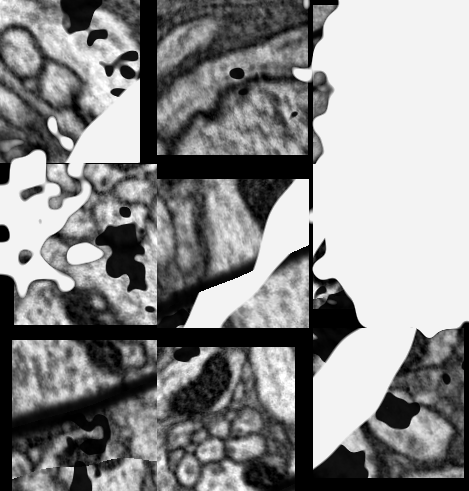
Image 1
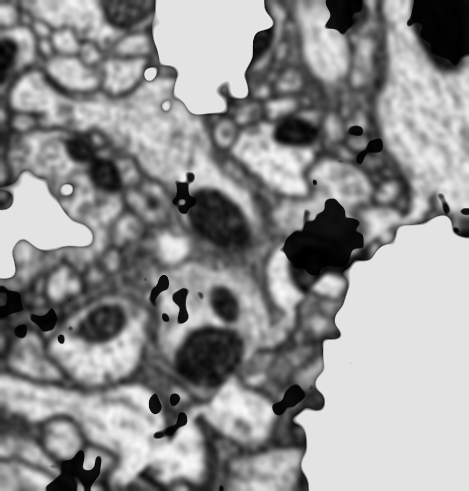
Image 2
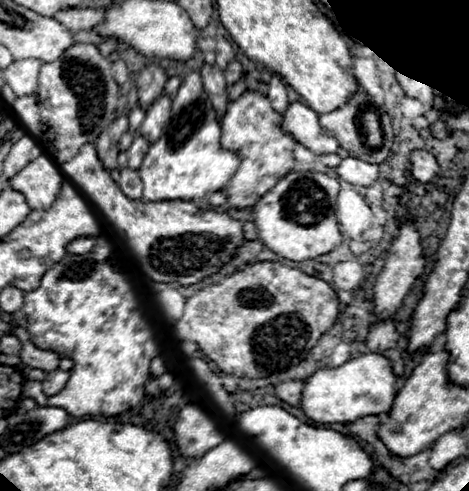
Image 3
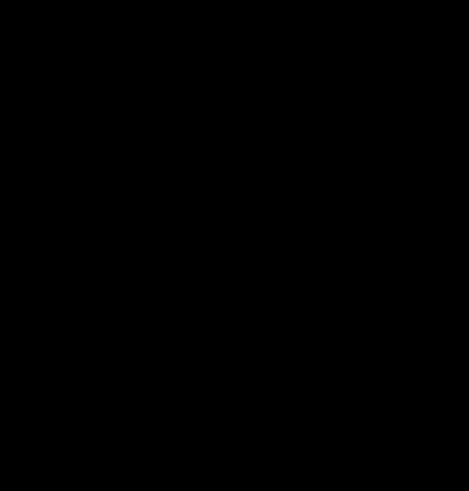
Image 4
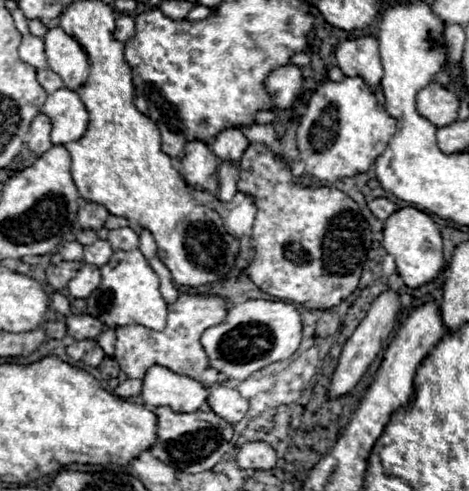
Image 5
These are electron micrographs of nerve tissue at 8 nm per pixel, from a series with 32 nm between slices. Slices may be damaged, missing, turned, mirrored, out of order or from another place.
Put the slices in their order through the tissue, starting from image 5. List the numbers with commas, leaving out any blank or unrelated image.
5, 1, 2, 3

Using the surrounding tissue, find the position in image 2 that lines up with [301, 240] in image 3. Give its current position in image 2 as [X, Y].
[288, 291]

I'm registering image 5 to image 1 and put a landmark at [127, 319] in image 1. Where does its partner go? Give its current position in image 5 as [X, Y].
[151, 132]

